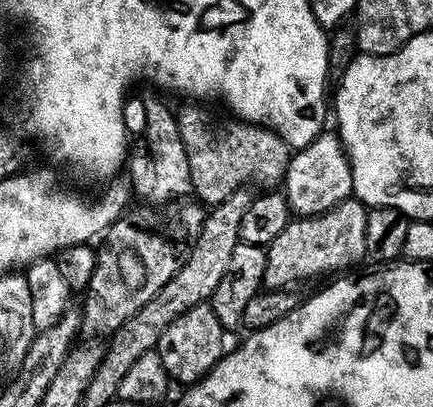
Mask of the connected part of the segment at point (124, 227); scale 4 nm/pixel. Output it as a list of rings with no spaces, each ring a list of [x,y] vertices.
[[[198,200],[172,201],[169,206],[171,214],[165,210],[167,208],[152,208],[147,204],[140,206],[140,210],[128,209],[108,228],[101,248],[96,251],[93,280],[85,292],[86,300],[81,304],[82,324],[79,331],[82,339],[104,339],[114,334],[125,320],[129,320],[129,316],[141,312],[141,308],[145,308],[145,304],[149,304],[149,300],[153,300],[153,296],[157,296],[157,292],[161,292],[161,288],[165,288],[165,284],[169,284],[171,277],[183,267],[201,232],[201,224],[207,219],[204,203]]]

